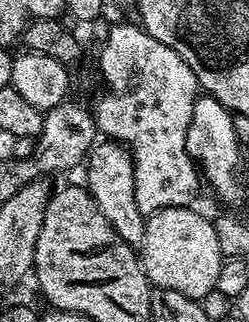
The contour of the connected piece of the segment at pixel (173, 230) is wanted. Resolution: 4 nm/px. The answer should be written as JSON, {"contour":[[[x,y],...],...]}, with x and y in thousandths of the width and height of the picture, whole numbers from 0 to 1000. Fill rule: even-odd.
{"contour":[[[675,643],[586,674],[562,807],[618,898],[723,904],[723,916],[783,929],[867,898],[867,854],[884,854],[900,807],[884,752],[867,745],[855,683],[787,652],[779,643]]]}

